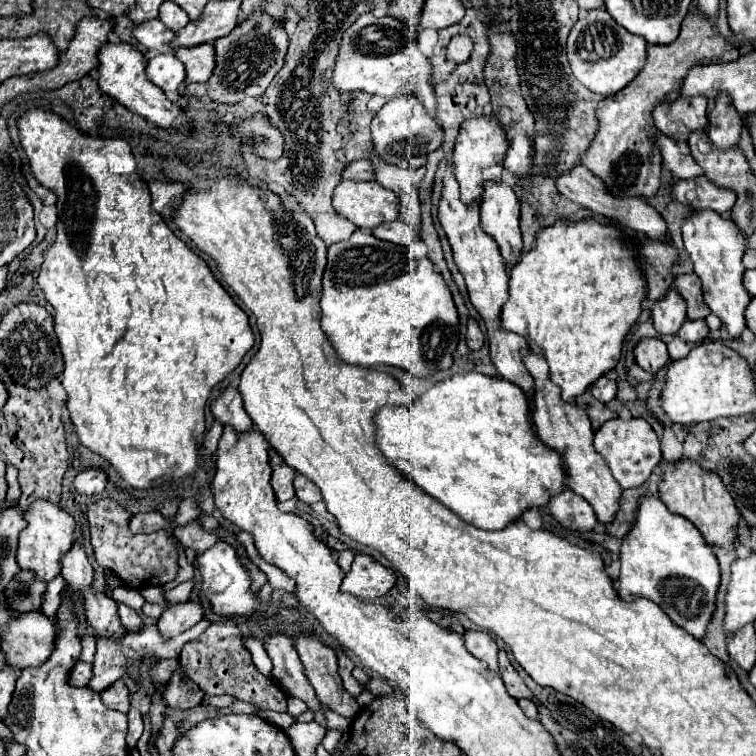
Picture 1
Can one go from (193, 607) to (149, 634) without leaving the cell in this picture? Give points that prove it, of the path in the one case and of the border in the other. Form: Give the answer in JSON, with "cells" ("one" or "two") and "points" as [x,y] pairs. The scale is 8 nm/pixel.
{"cells":"two","points":[[157,624],[164,640],[171,640],[204,619]]}

